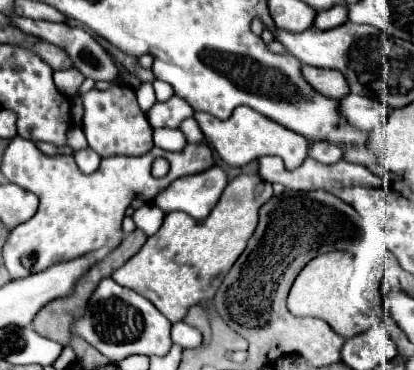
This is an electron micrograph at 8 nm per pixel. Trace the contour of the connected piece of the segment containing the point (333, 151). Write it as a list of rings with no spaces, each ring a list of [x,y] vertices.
[[[315,142],[311,146],[311,152],[309,152],[311,158],[315,158],[317,162],[321,164],[335,164],[341,160],[343,152],[337,144],[331,144],[331,142]]]

